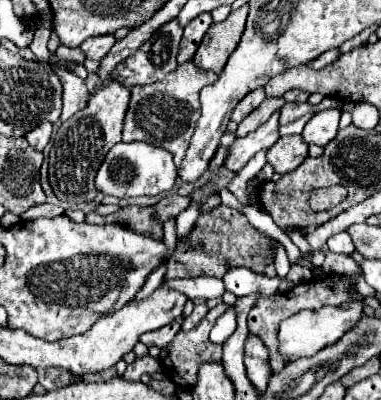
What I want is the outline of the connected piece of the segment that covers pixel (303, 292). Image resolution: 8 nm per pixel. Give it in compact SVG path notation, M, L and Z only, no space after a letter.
M330 274L326 278L312 278L304 284L298 284L294 288L290 288L288 292L284 294L276 294L276 296L260 296L258 302L254 304L254 308L250 310L250 316L248 316L248 324L250 324L250 332L254 336L262 336L264 338L264 344L266 348L270 350L270 356L272 356L272 368L274 370L282 370L286 366L286 360L280 356L280 350L278 350L278 326L284 318L304 310L304 308L322 308L326 304L342 304L346 300L352 300L354 294L356 294L356 280L358 276L356 274Z

